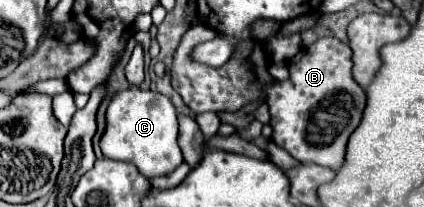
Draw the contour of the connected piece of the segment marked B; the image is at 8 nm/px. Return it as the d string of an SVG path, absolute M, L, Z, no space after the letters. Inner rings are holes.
M320 38L310 48L300 50L288 66L290 78L282 82L282 86L266 86L264 88L264 102L270 110L270 126L272 126L272 140L284 148L294 160L300 164L318 164L330 170L338 170L344 162L344 150L348 136L362 120L362 112L366 106L364 88L352 82L352 50L348 44L340 42L338 38Z

